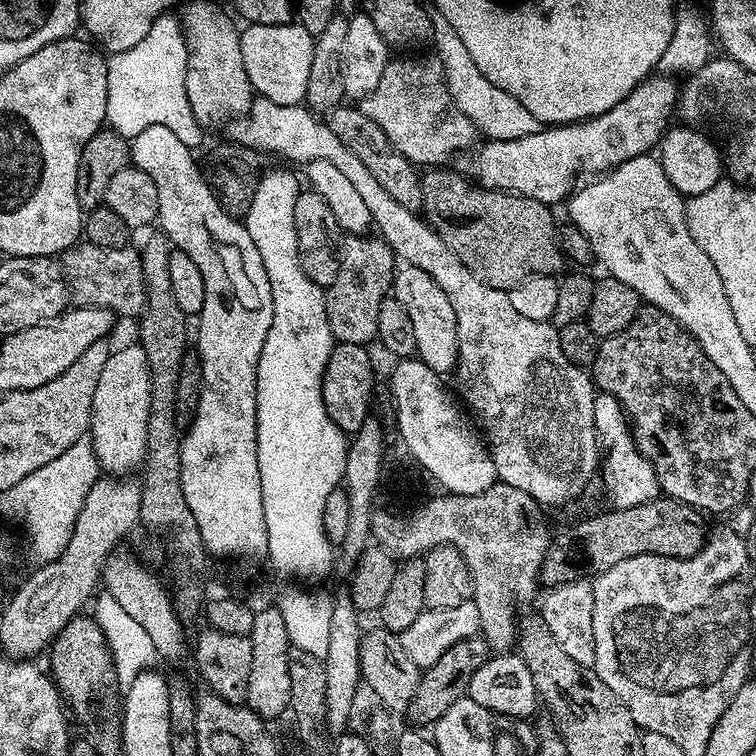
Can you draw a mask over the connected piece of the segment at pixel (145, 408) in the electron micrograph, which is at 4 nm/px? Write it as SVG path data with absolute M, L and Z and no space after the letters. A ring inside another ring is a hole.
M132 342L125 348L113 351L106 358L106 366L102 366L102 374L98 374L98 386L94 386L94 406L90 425L90 440L96 451L96 460L108 474L132 474L141 467L146 454L146 422L150 418L150 370L146 362L146 350L139 343Z

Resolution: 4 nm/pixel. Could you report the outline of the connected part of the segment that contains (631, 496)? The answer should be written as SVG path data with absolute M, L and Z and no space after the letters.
M600 392L594 398L594 426L597 437L602 445L602 464L608 467L608 480L612 483L612 500L616 508L633 508L642 502L650 502L661 495L660 479L656 473L656 466L649 460L636 444L636 438L632 435L630 421L627 412L620 402L610 394Z

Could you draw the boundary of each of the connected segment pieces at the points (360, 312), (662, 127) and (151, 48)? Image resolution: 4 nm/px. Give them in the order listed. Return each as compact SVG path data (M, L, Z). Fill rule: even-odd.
M348 234L339 241L338 251L340 265L338 266L338 278L326 289L324 301L326 302L326 322L330 322L333 341L342 344L371 345L377 339L378 310L382 302L389 299L392 291L392 278L398 267L397 257L392 248L376 234Z
M654 74L636 86L626 99L602 115L574 124L548 126L540 129L538 134L526 135L525 138L488 140L478 158L477 181L481 187L534 198L535 201L549 206L556 206L560 201L563 203L575 189L575 179L580 174L606 174L630 158L651 153L661 143L669 129L670 116L675 113L679 101L679 87L673 82L675 81L671 77Z
M172 14L158 17L138 46L115 53L108 60L106 110L111 131L125 138L140 138L148 128L166 126L188 148L199 149L206 132L194 118L186 98L187 69L188 47L179 19Z

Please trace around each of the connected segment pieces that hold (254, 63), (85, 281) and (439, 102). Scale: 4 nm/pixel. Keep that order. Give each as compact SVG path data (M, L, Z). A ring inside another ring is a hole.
M248 24L240 33L242 63L257 97L278 102L278 106L304 104L306 82L310 78L310 61L314 59L313 36L299 24Z
M87 242L77 243L62 256L62 271L65 281L71 291L81 296L81 301L98 308L109 308L117 317L133 316L139 318L144 315L146 306L146 282L142 278L142 262L139 251L135 247L127 248L99 248Z
M416 54L409 56L412 56L409 60L389 59L378 86L374 86L358 106L366 118L386 134L390 146L394 146L398 154L417 166L440 166L455 152L466 151L478 140L478 133L470 118L466 118L450 98L440 61L435 58L419 60Z

